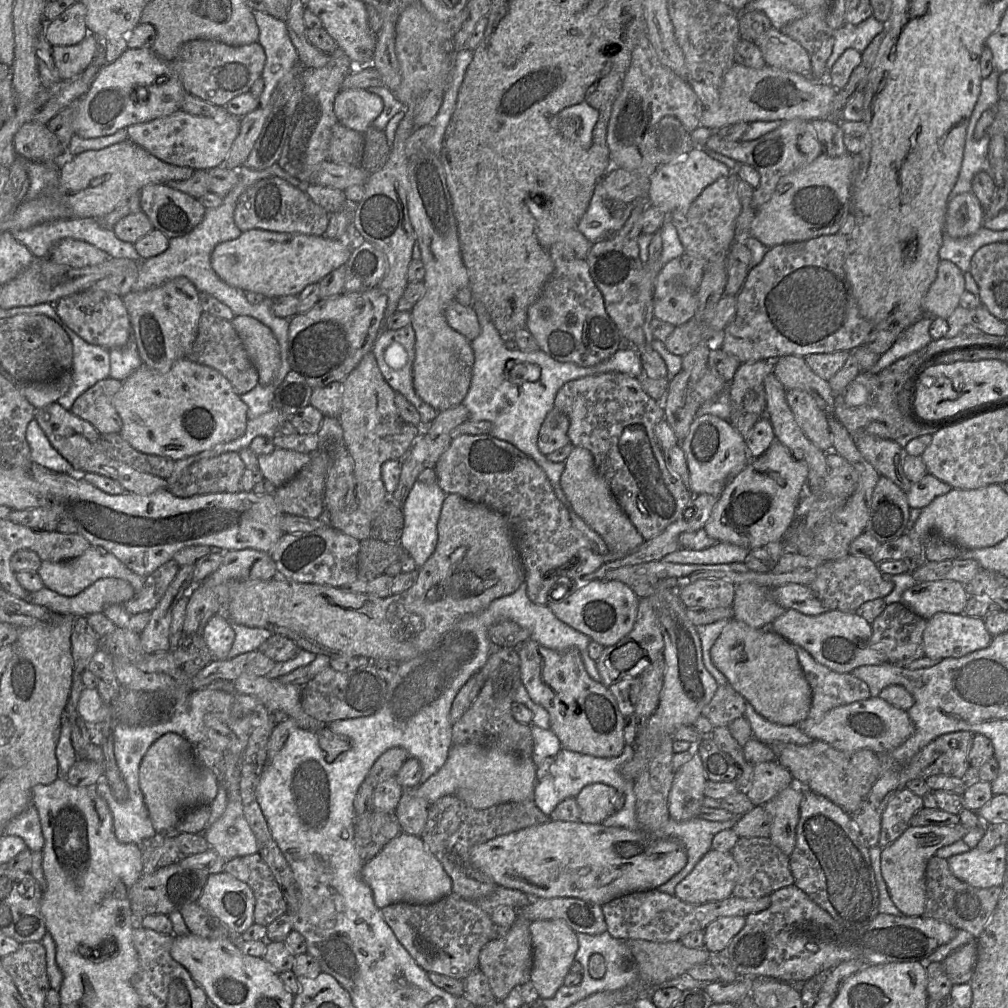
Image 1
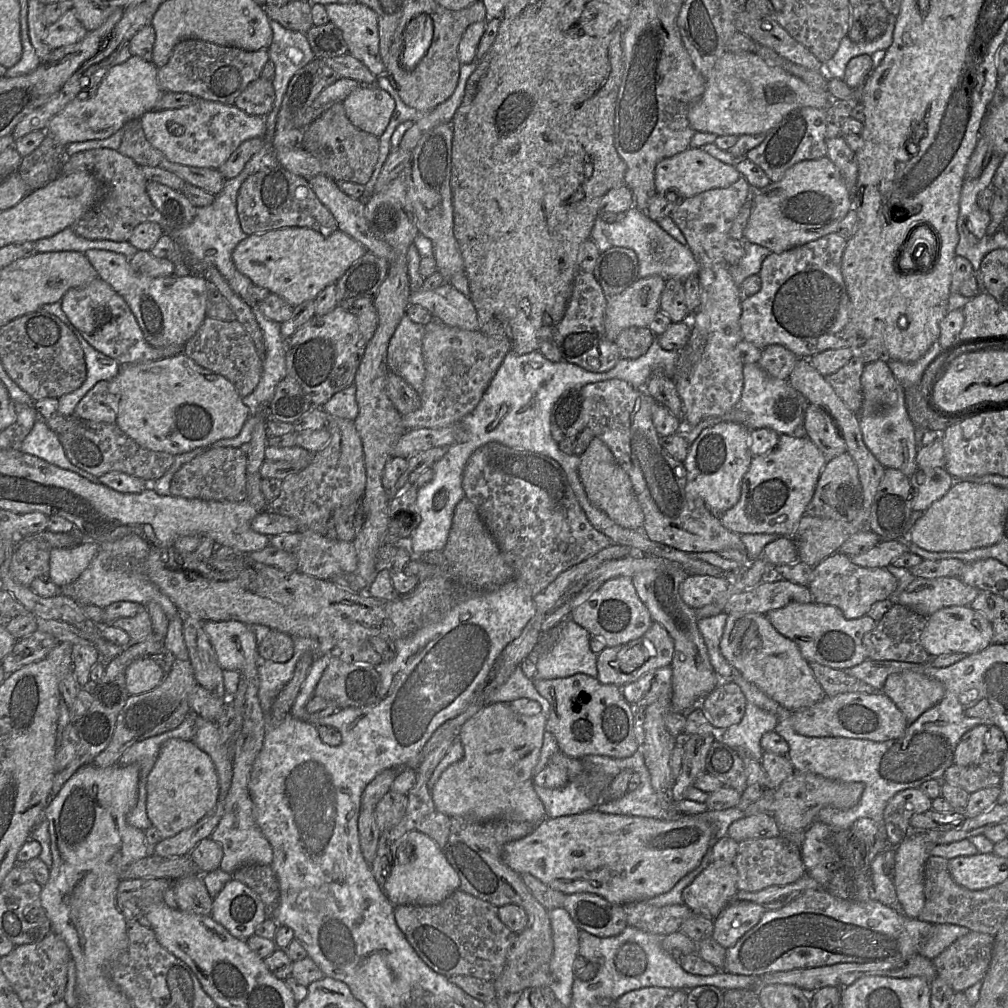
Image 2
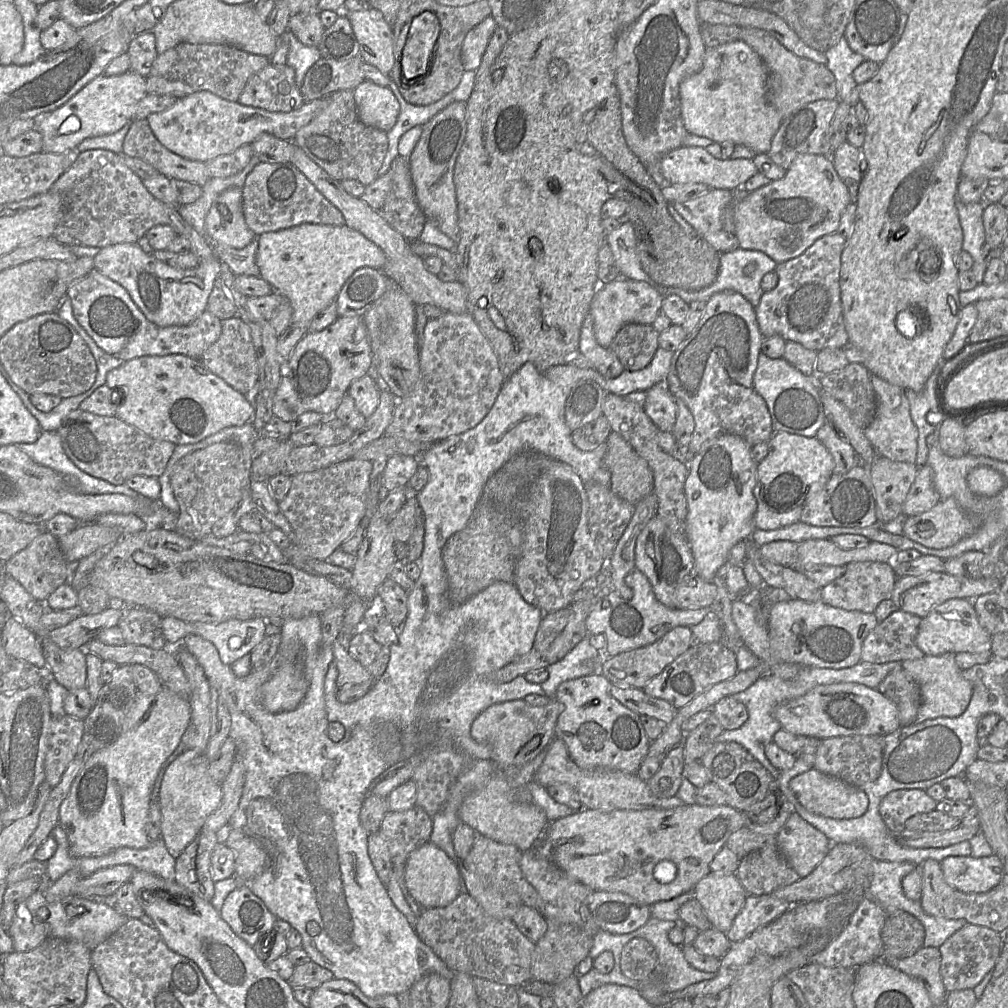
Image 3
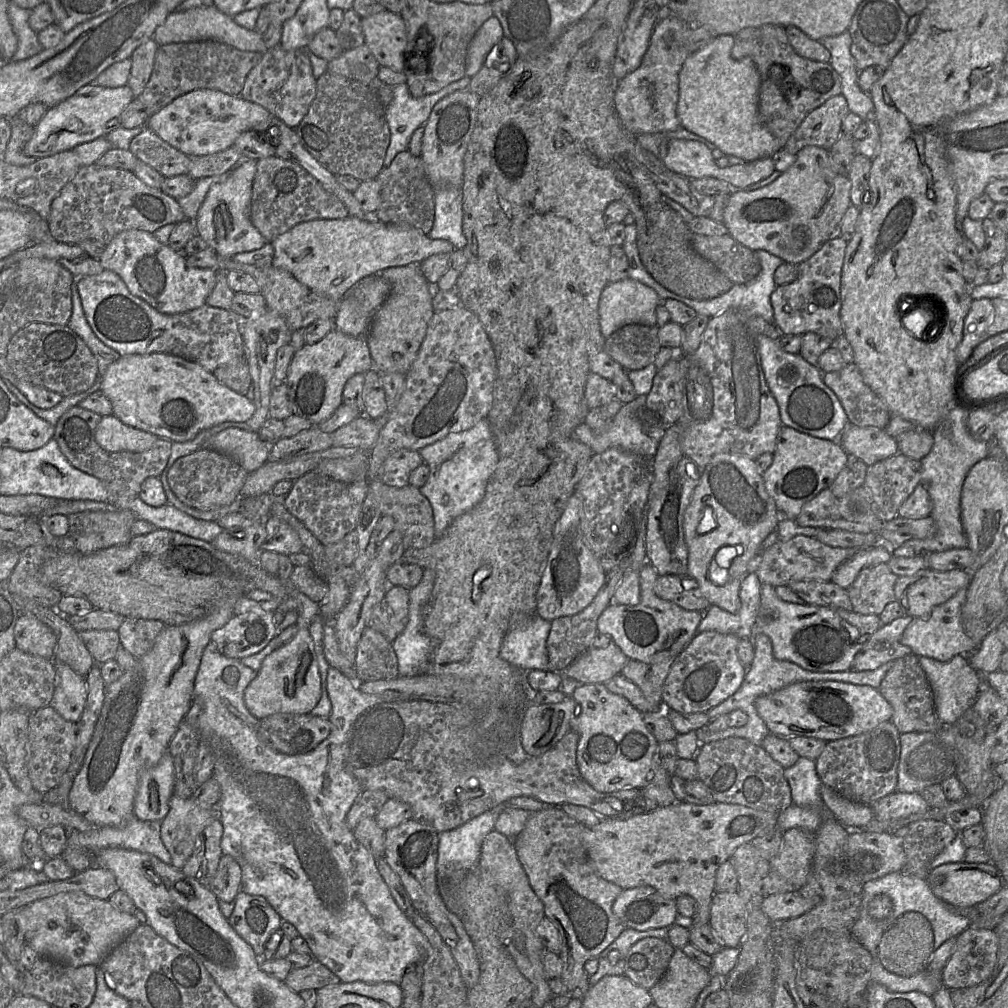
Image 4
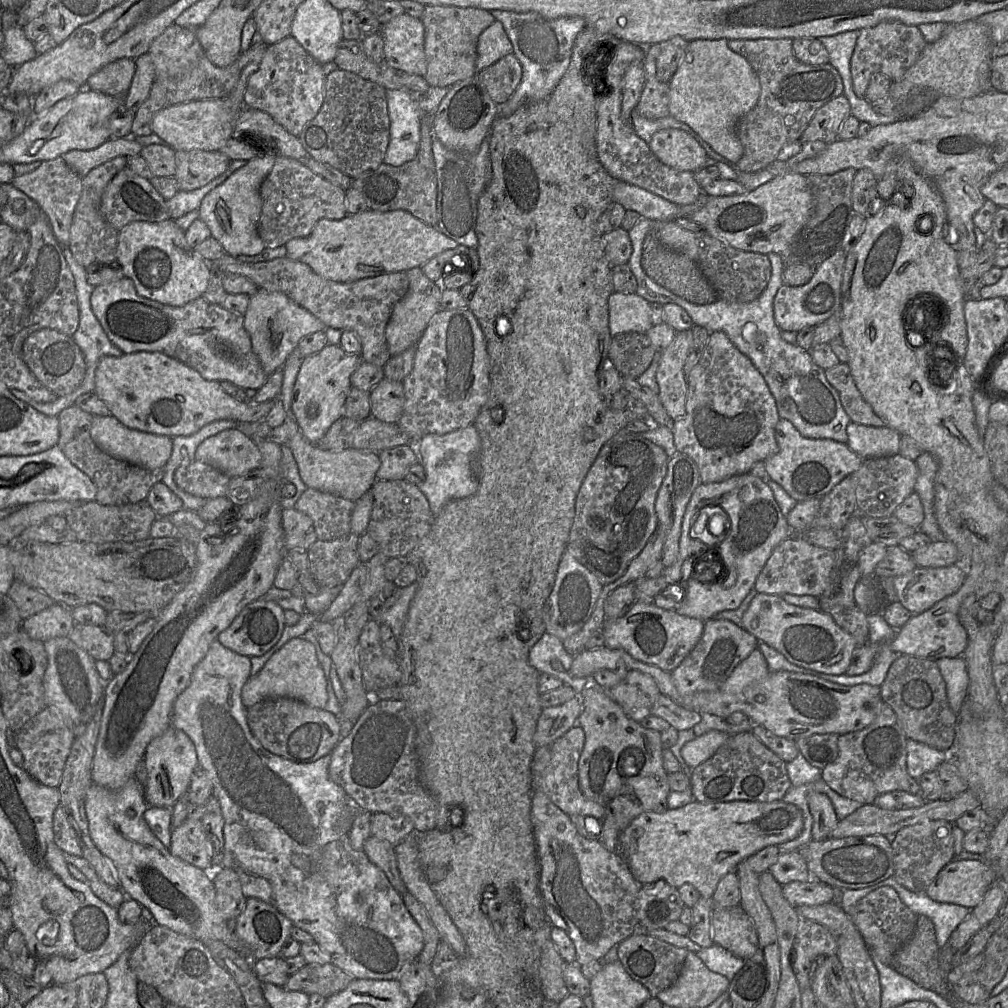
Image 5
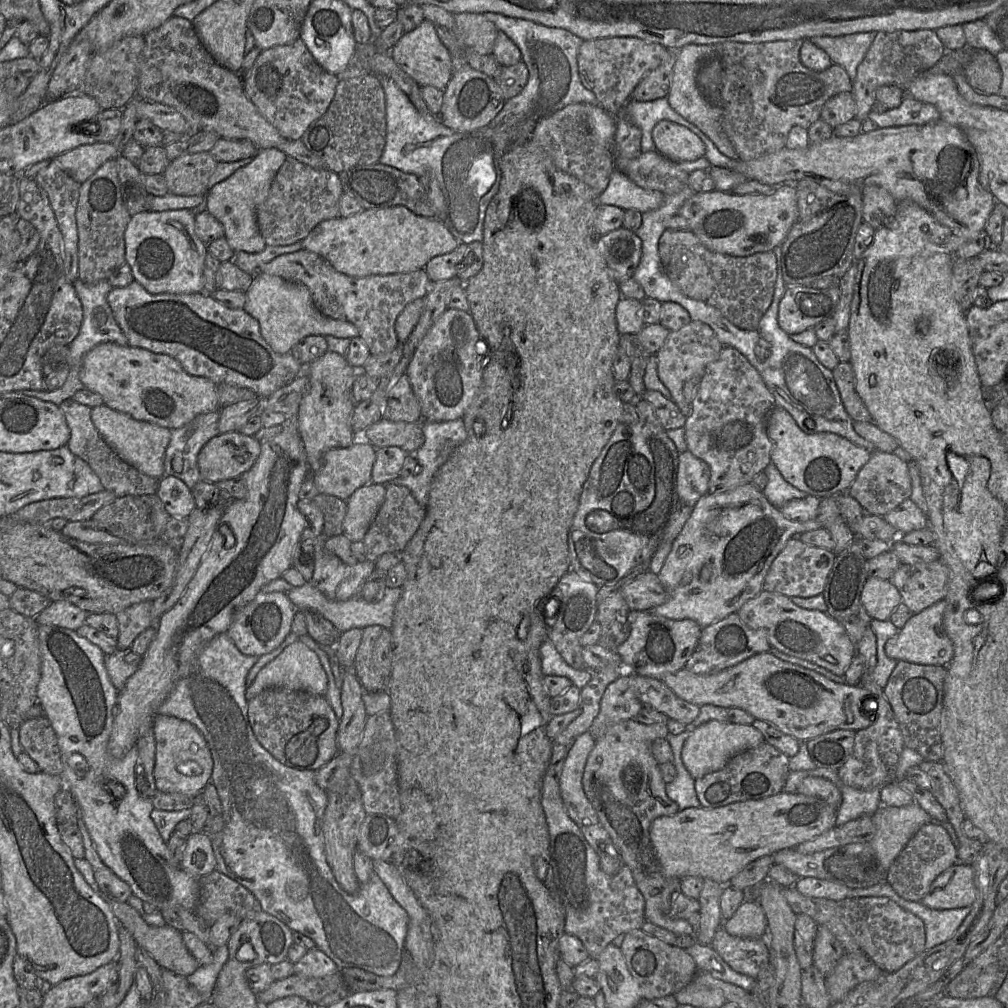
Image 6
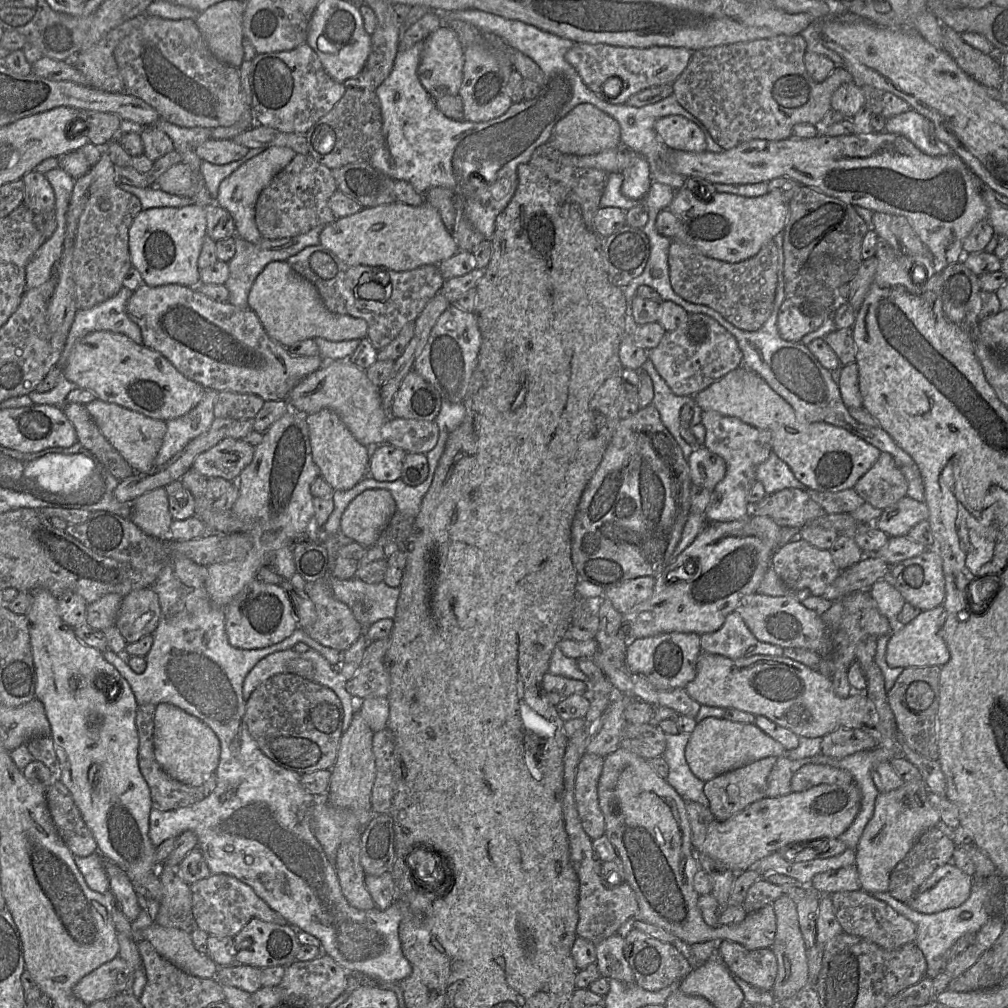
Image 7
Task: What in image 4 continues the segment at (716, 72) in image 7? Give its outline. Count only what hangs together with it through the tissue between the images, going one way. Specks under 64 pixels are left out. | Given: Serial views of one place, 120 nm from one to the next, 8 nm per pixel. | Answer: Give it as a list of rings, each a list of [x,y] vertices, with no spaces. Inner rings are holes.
[[[764,24],[759,27],[747,27],[734,35],[735,44],[744,56],[749,56],[760,74],[759,114],[762,123],[775,137],[780,150],[789,137],[798,128],[804,118],[829,98],[841,94],[841,79],[830,63],[810,60],[798,55],[792,48],[785,27],[775,24]]]

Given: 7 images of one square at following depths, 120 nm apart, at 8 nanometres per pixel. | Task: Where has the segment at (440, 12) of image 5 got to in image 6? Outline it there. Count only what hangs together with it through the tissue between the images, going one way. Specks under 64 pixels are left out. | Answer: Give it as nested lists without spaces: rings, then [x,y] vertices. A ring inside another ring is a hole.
[[[457,13],[454,20],[467,46],[482,55],[492,54],[498,29],[483,13]]]

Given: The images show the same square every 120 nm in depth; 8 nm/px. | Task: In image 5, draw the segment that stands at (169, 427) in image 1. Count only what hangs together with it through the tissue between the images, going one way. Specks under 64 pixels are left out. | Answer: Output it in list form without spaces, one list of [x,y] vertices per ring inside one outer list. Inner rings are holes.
[[[148,351],[123,353],[120,357],[103,356],[95,371],[93,393],[107,405],[111,415],[126,427],[170,437],[192,435],[216,420],[255,422],[265,418],[274,404],[274,401],[263,403],[239,401],[226,393],[219,381],[206,380],[196,370],[177,359],[161,352]]]

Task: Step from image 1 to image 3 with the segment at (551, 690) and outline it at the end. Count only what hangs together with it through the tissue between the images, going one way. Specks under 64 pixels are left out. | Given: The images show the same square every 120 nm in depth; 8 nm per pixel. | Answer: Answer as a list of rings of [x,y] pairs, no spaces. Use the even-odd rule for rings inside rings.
[[[600,673],[562,682],[555,695],[556,700],[564,705],[555,726],[555,738],[563,740],[572,761],[585,770],[603,768],[636,774],[643,760],[647,757],[650,739],[640,721],[639,715],[622,705],[611,694],[611,683]]]

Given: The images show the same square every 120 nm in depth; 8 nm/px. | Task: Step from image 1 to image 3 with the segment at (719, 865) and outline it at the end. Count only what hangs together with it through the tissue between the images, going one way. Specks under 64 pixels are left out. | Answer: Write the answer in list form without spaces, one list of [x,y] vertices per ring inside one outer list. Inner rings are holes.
[[[710,872],[693,889],[693,899],[697,900],[705,911],[712,928],[727,933],[748,896],[736,874],[722,875]]]

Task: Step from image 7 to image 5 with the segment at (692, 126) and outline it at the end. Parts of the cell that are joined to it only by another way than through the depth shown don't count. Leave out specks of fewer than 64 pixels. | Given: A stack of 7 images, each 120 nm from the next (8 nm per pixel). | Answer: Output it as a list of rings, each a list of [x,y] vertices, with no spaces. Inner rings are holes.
[[[674,128],[656,132],[649,146],[665,165],[681,171],[696,172],[705,167],[705,148],[689,133]]]

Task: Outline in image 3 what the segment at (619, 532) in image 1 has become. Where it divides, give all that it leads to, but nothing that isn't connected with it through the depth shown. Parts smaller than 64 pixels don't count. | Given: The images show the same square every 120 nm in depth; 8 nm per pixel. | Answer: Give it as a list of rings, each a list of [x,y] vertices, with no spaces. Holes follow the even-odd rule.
[[[616,432],[606,440],[604,465],[610,472],[610,488],[620,498],[637,504],[653,491],[653,474],[645,459]]]

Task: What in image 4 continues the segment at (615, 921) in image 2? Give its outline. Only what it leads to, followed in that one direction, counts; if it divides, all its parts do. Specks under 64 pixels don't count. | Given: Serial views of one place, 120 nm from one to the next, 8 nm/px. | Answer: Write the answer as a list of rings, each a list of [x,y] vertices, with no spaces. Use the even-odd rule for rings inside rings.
[[[650,886],[624,890],[612,911],[626,928],[638,931],[670,928],[678,916],[676,900],[664,898]]]

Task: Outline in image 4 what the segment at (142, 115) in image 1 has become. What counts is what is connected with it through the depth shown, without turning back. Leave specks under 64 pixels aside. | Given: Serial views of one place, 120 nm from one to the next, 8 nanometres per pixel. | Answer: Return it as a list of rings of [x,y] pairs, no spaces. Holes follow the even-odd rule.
[[[93,84],[85,85],[69,98],[48,108],[34,126],[33,136],[25,144],[23,152],[25,155],[37,159],[44,158],[105,137],[120,127],[120,116],[134,99],[132,90],[127,84],[117,88],[106,88]]]

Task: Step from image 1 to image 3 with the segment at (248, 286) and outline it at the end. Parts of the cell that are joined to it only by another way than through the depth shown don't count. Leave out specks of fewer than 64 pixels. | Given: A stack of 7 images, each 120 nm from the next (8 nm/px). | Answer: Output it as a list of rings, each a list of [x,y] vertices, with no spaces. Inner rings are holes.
[[[302,223],[284,230],[263,233],[256,237],[258,249],[256,265],[259,276],[267,281],[275,292],[287,298],[293,308],[292,324],[309,329],[313,318],[335,302],[346,280],[359,268],[381,270],[386,262],[384,252],[360,232],[343,226]]]

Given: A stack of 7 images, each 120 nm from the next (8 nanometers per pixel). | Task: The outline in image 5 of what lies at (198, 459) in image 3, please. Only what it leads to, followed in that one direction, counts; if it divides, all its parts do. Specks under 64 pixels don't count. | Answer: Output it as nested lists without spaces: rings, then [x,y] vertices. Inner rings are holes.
[[[195,460],[187,466],[178,467],[174,481],[188,494],[211,499],[226,496],[230,477],[209,464]]]

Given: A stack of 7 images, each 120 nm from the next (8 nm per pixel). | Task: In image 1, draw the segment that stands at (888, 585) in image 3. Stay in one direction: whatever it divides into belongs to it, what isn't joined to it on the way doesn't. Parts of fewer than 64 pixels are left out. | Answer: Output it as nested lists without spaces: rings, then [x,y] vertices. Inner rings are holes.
[[[849,553],[840,559],[824,561],[809,586],[828,610],[855,612],[867,601],[883,599],[891,593],[894,583],[886,579],[873,560]]]

